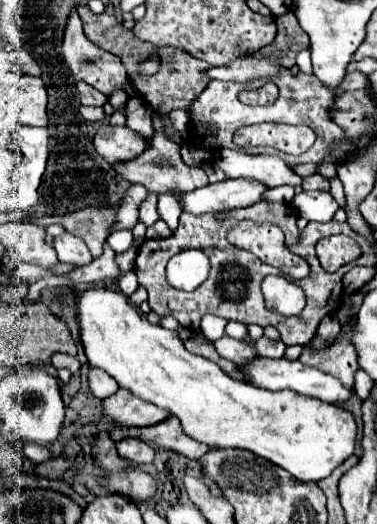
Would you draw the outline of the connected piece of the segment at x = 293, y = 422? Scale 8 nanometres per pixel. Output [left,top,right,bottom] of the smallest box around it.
[75,288,357,482]

